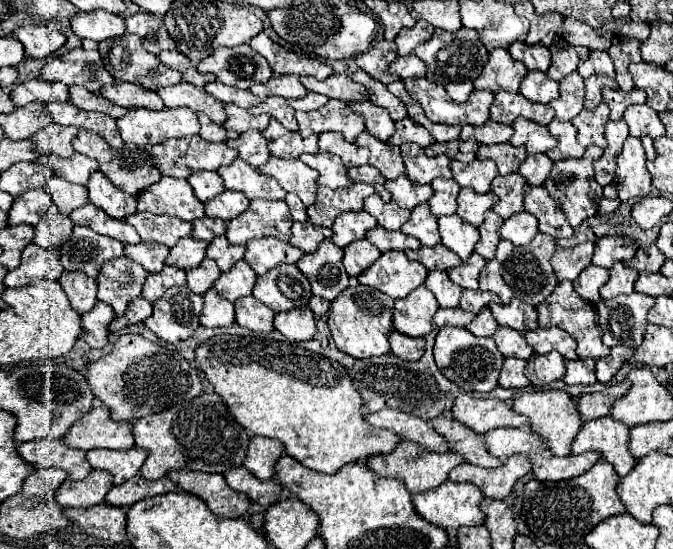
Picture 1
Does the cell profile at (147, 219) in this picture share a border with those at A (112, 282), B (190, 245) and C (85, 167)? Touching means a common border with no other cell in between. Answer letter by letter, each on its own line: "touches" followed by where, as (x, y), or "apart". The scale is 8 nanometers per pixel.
A: apart
B: touches (179, 240)
C: apart

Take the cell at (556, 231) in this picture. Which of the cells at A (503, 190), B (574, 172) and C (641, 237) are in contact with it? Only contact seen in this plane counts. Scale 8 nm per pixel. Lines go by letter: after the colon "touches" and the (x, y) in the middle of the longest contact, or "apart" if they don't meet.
A: touches (523, 198)
B: touches (558, 206)
C: touches (566, 238)

